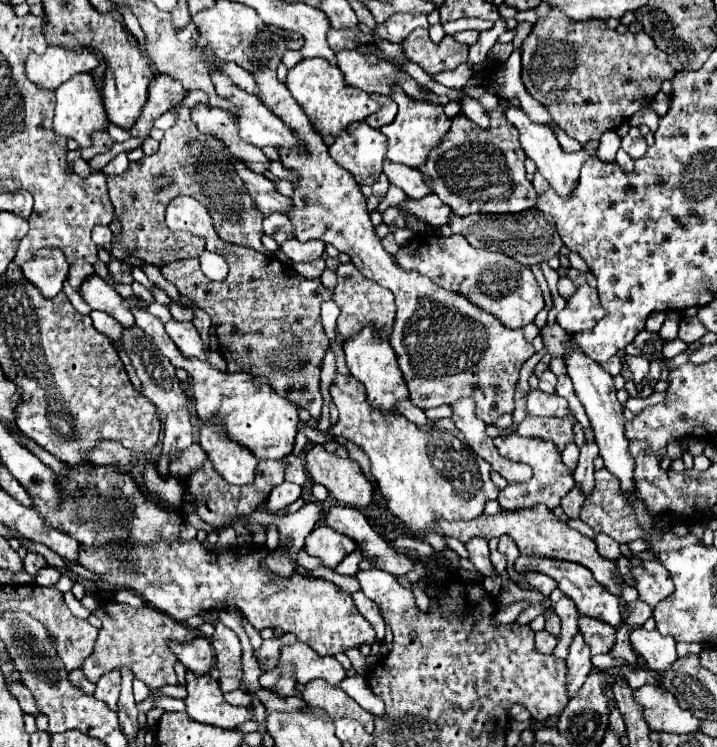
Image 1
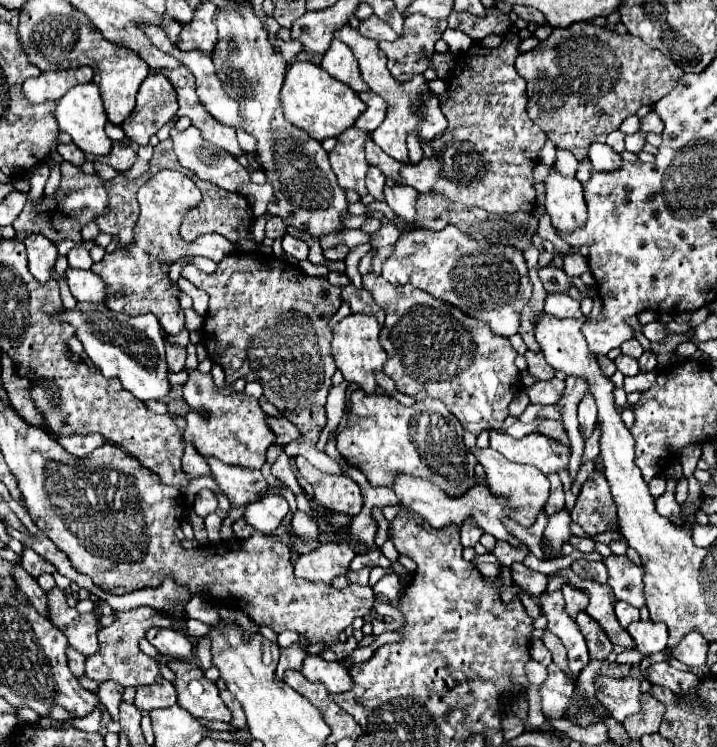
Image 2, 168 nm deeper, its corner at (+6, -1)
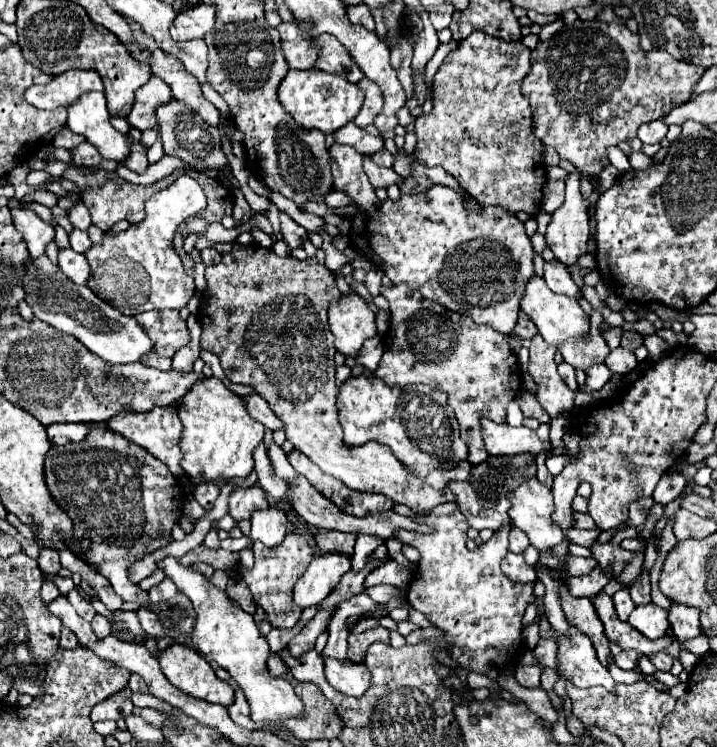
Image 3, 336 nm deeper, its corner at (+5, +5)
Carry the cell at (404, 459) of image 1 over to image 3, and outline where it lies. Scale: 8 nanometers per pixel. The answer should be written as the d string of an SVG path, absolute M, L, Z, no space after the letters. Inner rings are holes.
M347 378L337 398L337 410L347 446L359 446L369 440L385 444L421 478L435 468L455 468L469 456L469 448L459 436L459 422L447 406L447 396L427 386L413 386L413 392L401 392L399 388L389 388L379 378Z

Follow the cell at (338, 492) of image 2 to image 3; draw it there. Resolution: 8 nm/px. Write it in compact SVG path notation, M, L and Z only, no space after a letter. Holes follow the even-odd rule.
M293 450L287 454L291 466L303 474L325 498L329 498L339 510L353 514L353 516L363 516L367 512L381 512L381 510L389 510L393 508L393 502L389 498L383 498L381 494L363 494L363 492L355 492L347 486L343 486L343 482L339 482L333 476L327 476L325 472L321 472L303 452Z

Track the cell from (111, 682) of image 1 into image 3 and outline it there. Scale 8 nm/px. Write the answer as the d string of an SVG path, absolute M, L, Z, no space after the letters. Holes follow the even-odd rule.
M119 690L117 694L111 694L111 698L99 702L91 710L91 722L101 722L101 720L119 720L131 714L133 704L131 704L131 690Z

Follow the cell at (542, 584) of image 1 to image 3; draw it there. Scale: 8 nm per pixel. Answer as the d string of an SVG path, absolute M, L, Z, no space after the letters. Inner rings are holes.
M507 554L503 558L501 570L507 578L511 578L513 582L523 582L523 584L535 584L537 576L535 576L535 566L529 566L523 558L523 554Z

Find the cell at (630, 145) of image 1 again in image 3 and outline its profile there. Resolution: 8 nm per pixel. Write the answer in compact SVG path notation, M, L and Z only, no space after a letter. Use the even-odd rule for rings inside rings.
M661 120L647 122L637 132L637 136L643 144L659 144L665 138L665 134L667 134L667 126Z

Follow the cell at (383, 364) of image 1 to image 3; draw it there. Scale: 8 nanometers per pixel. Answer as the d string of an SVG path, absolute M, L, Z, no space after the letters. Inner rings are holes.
M357 294L341 296L331 304L329 326L335 336L335 348L343 356L357 358L363 342L377 336L375 314Z

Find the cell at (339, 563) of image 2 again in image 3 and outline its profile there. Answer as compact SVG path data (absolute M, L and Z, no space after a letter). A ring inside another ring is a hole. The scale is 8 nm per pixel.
M327 552L315 556L309 568L295 584L295 594L293 594L295 604L307 608L323 602L329 596L331 588L343 578L343 574L349 572L349 568L351 568L351 560L345 554Z

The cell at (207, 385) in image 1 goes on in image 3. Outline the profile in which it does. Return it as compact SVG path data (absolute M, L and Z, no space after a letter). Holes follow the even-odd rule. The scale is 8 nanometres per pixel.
M201 378L193 384L193 388L183 396L183 408L179 408L179 418L183 422L183 434L181 434L181 466L187 472L189 478L197 482L213 482L225 478L247 478L253 470L253 450L263 442L265 426L253 420L247 412L247 404L243 398L233 394L219 378Z

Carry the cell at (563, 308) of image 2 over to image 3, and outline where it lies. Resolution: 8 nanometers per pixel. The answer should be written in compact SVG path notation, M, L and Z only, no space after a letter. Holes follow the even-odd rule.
M545 262L545 282L555 294L565 294L571 298L581 298L579 286L573 282L571 274L561 262Z

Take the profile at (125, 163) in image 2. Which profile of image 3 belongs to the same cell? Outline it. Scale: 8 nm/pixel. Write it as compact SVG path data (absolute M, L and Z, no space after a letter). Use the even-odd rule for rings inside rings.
M131 142L131 152L121 164L125 164L133 172L143 172L149 166L149 162L147 162L147 148L141 142Z

